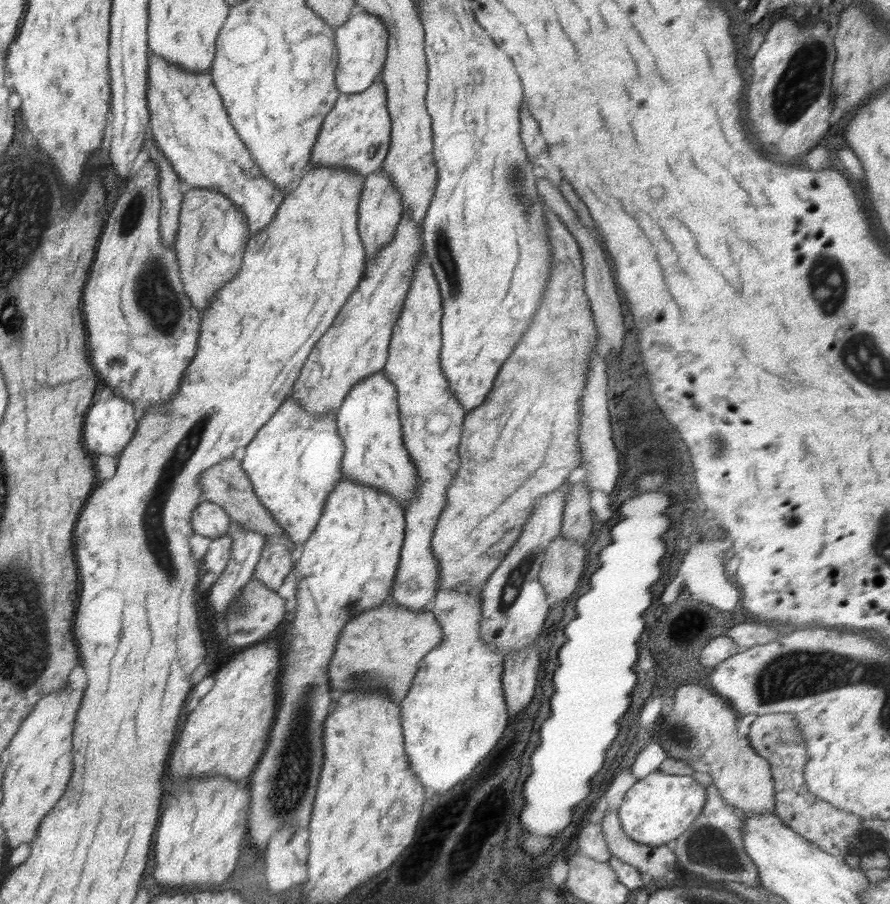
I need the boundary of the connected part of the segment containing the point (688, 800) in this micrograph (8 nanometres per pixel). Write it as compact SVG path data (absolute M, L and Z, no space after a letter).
M658 770L636 781L624 795L617 814L630 840L646 846L671 845L700 816L704 804L706 789L692 775L678 776Z

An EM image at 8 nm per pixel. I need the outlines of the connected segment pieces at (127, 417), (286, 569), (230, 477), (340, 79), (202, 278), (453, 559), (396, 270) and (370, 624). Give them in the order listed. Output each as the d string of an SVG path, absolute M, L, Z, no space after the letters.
M102 393L98 402L90 409L88 421L85 426L86 450L96 458L100 455L118 459L125 453L129 443L133 441L139 426L139 415L136 413L134 403L122 400L116 396Z
M266 542L253 576L266 588L277 591L294 567L290 550L281 544Z
M239 455L230 459L224 459L218 464L206 469L200 473L197 484L202 492L202 499L208 502L214 502L221 506L231 518L231 522L242 525L246 529L264 533L266 536L274 534L279 537L288 538L286 532L278 526L278 522L272 518L272 514L259 504L258 496L254 493L250 478L247 478L246 472L243 472Z
M364 11L335 29L335 38L338 50L336 88L344 94L361 93L380 77L387 57L388 29L378 15Z
M195 188L183 193L175 243L178 270L186 296L201 314L212 304L214 296L226 286L242 266L249 241L247 217L221 192Z
M546 211L546 220L547 242L550 243L552 257L540 305L512 354L502 363L486 400L465 414L463 420L457 447L459 466L446 489L446 505L438 517L432 537L432 554L436 556L440 568L438 592L454 591L456 588L460 593L480 591L482 584L516 543L533 505L542 495L560 487L569 478L570 472L581 465L577 444L580 414L576 408L576 394L584 386L590 353L594 351L599 337L584 288L581 252L578 252L574 238L554 212Z
M408 212L402 213L393 242L382 248L376 256L366 258L365 274L358 288L350 294L330 328L318 339L290 389L289 396L308 414L337 414L350 388L354 388L366 376L383 371L392 329L402 311L406 291L410 289L414 263L420 255L425 255L422 227L412 222Z
M384 602L356 618L342 630L328 664L330 686L342 692L384 692L400 705L412 688L422 658L442 642L443 632L431 608L415 611Z

